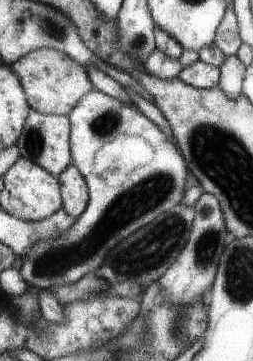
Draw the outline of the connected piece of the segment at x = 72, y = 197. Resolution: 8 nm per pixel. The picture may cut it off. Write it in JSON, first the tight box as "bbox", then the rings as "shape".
{"bbox":[60,164,91,219],"shape":[[[72,164],[60,176],[65,209],[76,219],[80,219],[89,208],[91,202],[91,189],[85,173],[78,165]]]}

